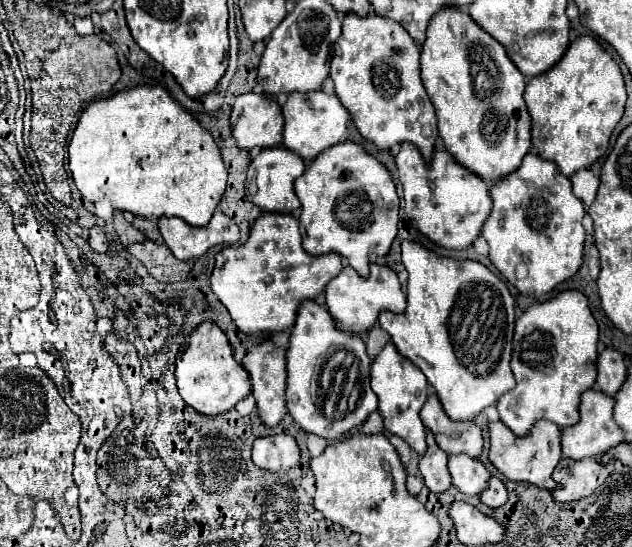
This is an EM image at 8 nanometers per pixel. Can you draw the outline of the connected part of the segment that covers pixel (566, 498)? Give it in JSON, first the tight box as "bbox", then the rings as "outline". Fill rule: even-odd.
{"bbox":[553,458,613,502],"outline":[[[561,458],[555,478],[561,488],[553,490],[553,498],[557,502],[573,502],[585,496],[591,496],[599,486],[605,484],[609,474],[613,472],[613,464],[599,464],[595,458],[569,460]]]}

